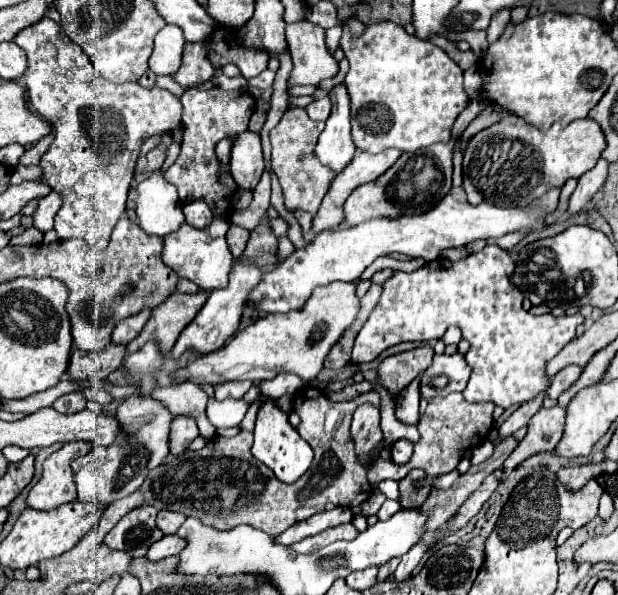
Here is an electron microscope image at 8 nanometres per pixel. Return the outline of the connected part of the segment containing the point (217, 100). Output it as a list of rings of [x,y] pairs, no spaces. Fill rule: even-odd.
[[[221,87],[211,89],[187,89],[181,97],[185,125],[183,125],[183,143],[177,161],[165,171],[165,179],[173,183],[179,191],[181,203],[191,203],[203,199],[215,213],[215,217],[223,213],[231,213],[235,189],[229,189],[219,181],[219,161],[215,157],[215,145],[227,135],[243,133],[249,125],[249,117],[255,111],[255,99],[249,91],[229,93]]]

